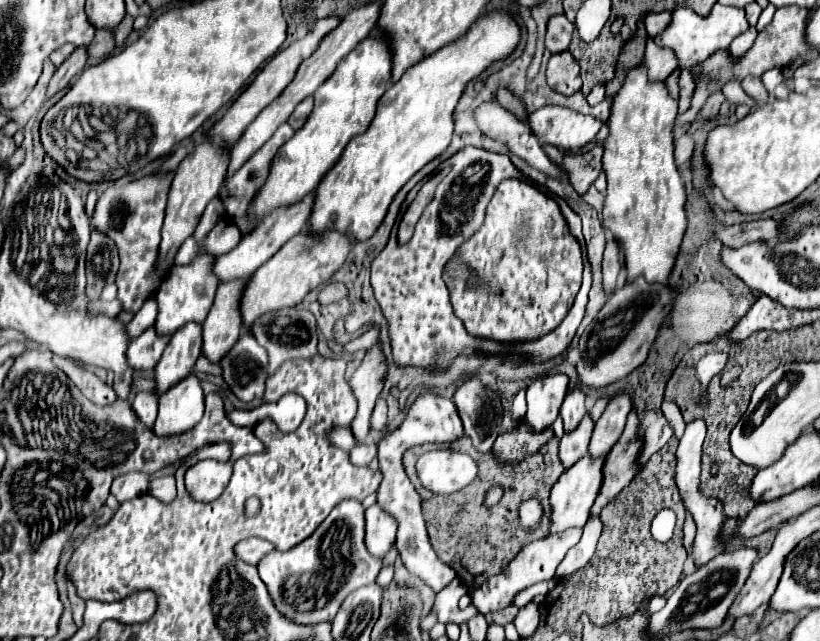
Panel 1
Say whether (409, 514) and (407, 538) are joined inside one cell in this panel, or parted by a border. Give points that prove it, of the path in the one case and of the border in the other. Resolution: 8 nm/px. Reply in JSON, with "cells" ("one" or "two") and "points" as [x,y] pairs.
{"cells":"one","points":[[406,526]]}

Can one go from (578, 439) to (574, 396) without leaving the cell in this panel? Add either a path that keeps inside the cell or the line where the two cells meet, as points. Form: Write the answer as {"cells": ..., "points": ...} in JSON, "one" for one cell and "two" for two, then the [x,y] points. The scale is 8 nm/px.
{"cells":"two","points":[[565,432],[571,433],[578,426],[578,423],[580,423],[580,421],[582,421],[582,419],[587,414]]}

